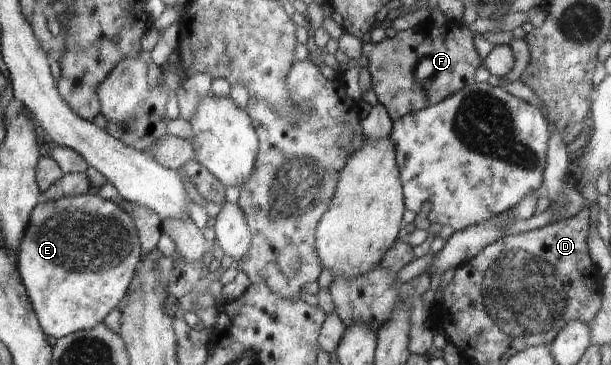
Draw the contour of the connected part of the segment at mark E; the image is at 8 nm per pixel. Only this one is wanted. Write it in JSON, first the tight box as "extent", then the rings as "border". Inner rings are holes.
{"extent":[17,191,140,339],"border":[[[91,191],[81,195],[64,195],[54,200],[43,198],[37,204],[17,256],[17,266],[29,299],[34,300],[37,319],[45,334],[48,338],[59,339],[98,326],[106,312],[116,309],[128,292],[140,256],[140,240],[132,218],[113,201]]]}

